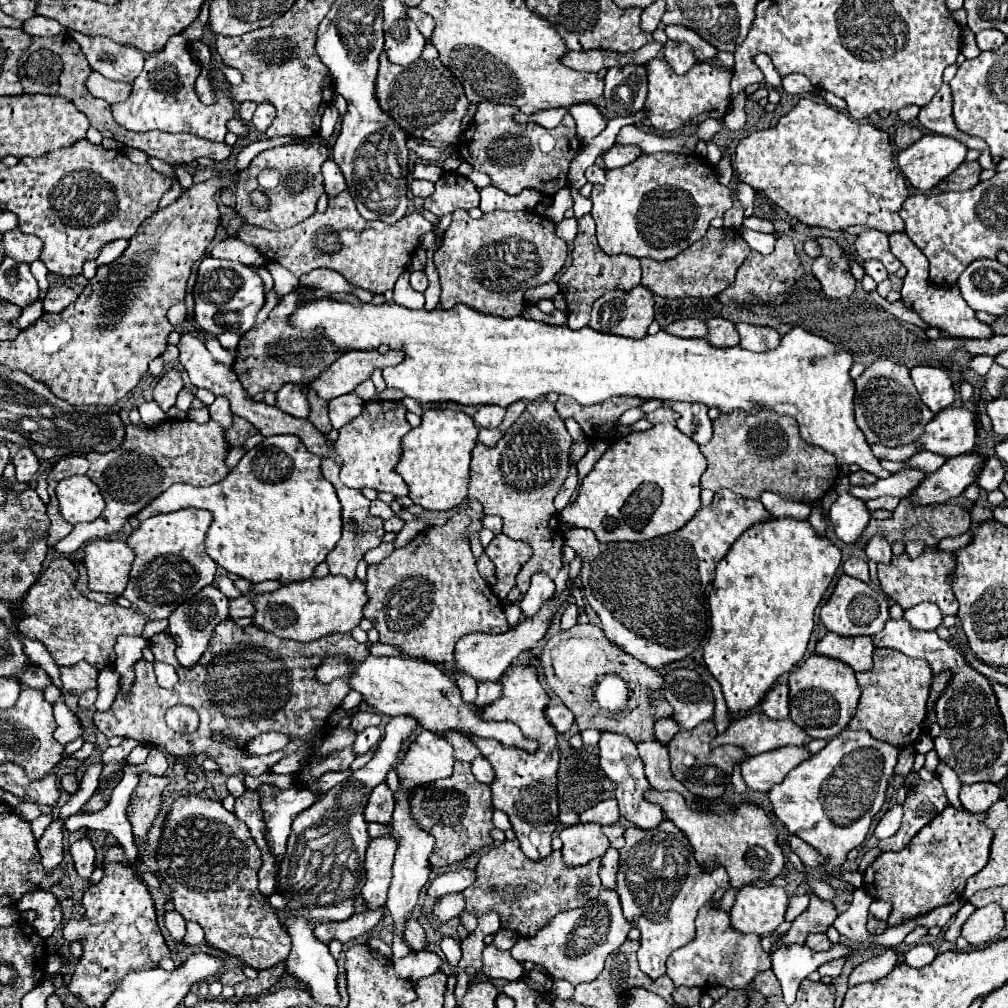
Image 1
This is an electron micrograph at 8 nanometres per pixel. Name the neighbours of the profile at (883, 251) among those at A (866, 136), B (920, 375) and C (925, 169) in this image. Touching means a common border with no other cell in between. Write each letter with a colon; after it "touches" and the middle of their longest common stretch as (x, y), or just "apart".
A: touches (879, 230)
B: apart
C: apart

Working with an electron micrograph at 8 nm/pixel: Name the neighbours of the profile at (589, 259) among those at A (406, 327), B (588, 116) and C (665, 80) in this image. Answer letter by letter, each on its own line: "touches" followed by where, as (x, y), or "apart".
A: touches (576, 329)
B: apart
C: apart

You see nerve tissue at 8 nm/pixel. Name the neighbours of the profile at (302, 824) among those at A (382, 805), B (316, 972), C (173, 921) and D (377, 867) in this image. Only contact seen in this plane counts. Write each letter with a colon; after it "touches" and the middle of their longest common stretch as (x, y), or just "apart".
A: touches (367, 801)
B: touches (301, 915)
C: apart
D: touches (364, 867)

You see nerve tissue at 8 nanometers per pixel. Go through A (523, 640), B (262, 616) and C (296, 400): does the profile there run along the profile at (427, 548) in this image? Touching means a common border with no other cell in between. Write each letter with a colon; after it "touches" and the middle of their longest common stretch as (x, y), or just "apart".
A: touches (475, 631)
B: touches (367, 599)
C: apart

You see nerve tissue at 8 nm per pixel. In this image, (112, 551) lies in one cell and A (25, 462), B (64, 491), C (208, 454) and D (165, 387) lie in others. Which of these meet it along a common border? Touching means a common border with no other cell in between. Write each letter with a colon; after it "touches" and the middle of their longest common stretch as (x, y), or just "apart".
A: apart
B: apart
C: touches (95, 540)
D: apart

